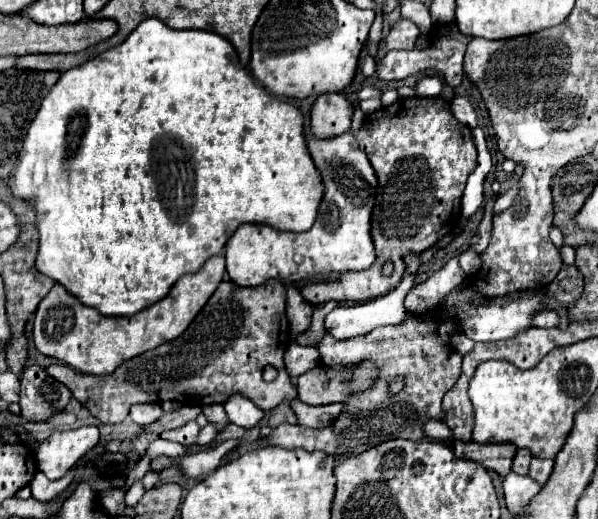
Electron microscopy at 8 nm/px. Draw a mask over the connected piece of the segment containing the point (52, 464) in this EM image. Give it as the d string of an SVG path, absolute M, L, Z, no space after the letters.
M84 426L68 432L54 432L36 448L38 470L48 480L62 478L76 462L98 444L100 432L96 426Z

